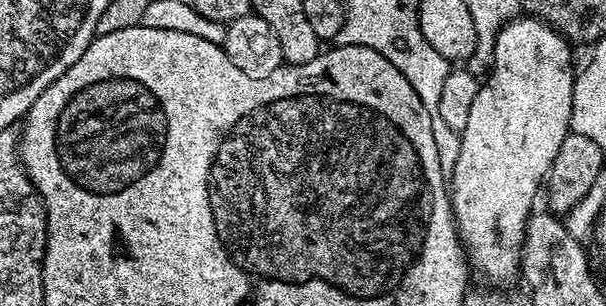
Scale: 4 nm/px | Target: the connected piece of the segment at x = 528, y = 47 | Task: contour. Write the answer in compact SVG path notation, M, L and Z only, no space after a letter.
M516 16L511 21L504 23L502 29L495 38L494 66L487 75L485 81L480 85L477 92L477 100L473 100L473 108L469 112L469 121L461 131L459 139L459 151L453 172L449 176L449 193L451 196L451 213L455 216L455 229L459 231L459 240L463 244L463 253L469 263L470 269L479 274L484 274L491 282L507 282L511 277L518 275L521 270L521 259L523 257L523 237L527 220L533 213L531 205L535 197L540 197L541 187L544 185L547 174L551 170L553 160L557 156L557 148L561 148L561 140L571 128L571 109L573 108L573 84L575 74L571 70L571 50L567 39L562 38L558 32L546 26L540 18L530 16Z

